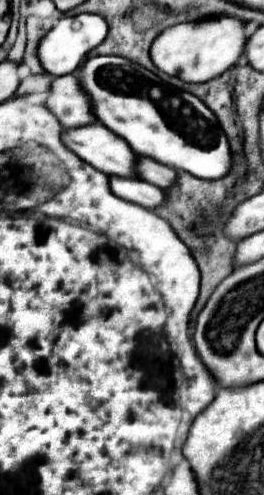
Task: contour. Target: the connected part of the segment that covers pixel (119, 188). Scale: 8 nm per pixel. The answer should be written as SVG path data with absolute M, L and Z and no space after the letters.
M111 176L111 190L119 198L129 200L133 204L139 204L147 210L155 210L157 206L161 206L161 202L165 202L165 192L163 190L159 190L157 186L153 186L149 182L141 182L137 178L133 180L133 178Z

